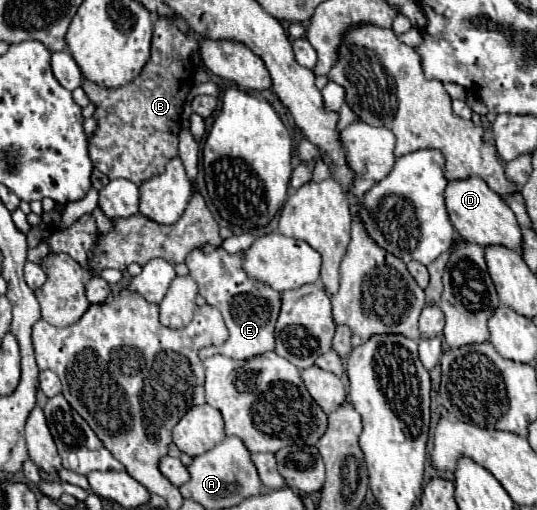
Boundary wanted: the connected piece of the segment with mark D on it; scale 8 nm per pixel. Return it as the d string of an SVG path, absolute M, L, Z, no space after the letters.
M467 177L451 181L445 189L445 205L453 227L465 241L479 243L481 247L505 245L511 249L521 249L521 231L515 213L495 191L487 187L487 183L483 183L483 179Z

